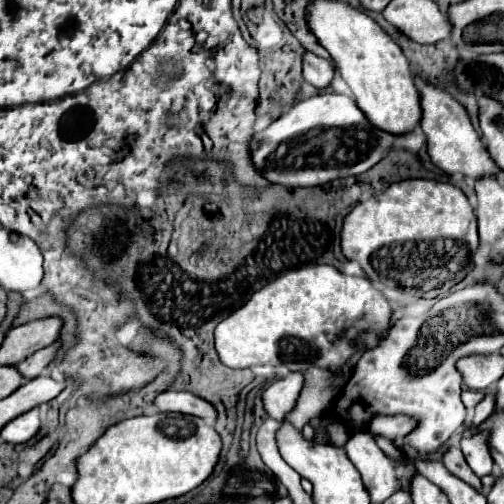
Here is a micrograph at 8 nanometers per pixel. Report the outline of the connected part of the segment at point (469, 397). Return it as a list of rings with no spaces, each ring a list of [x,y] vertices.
[[[463,391],[463,403],[465,403],[465,407],[467,407],[467,411],[469,411],[469,415],[473,413],[473,409],[475,409],[475,405],[485,397],[485,393],[483,391]]]

